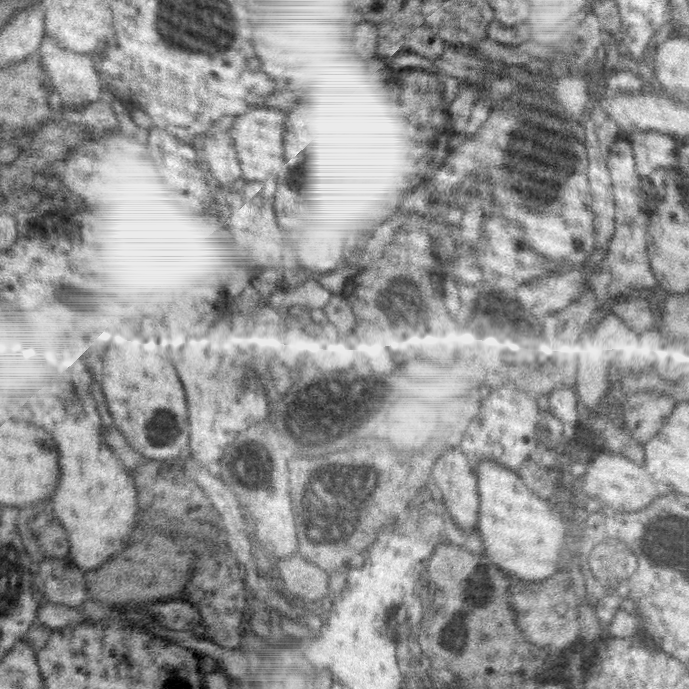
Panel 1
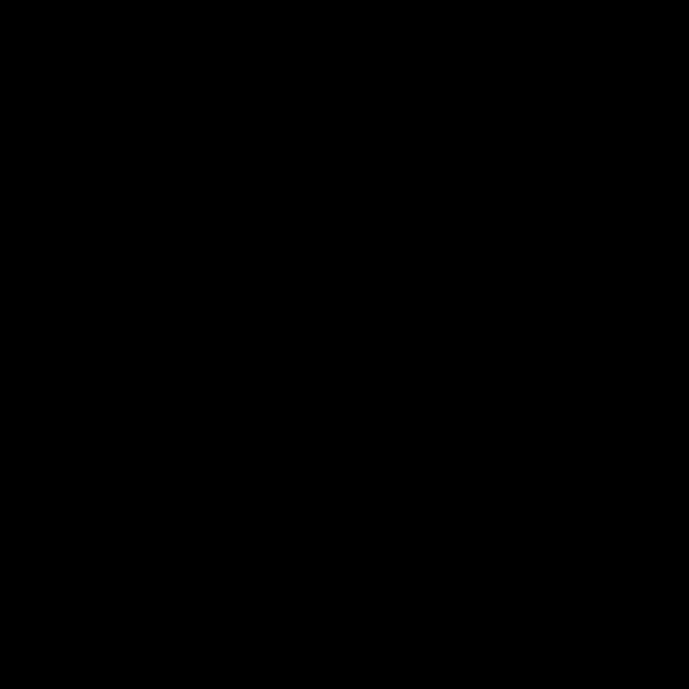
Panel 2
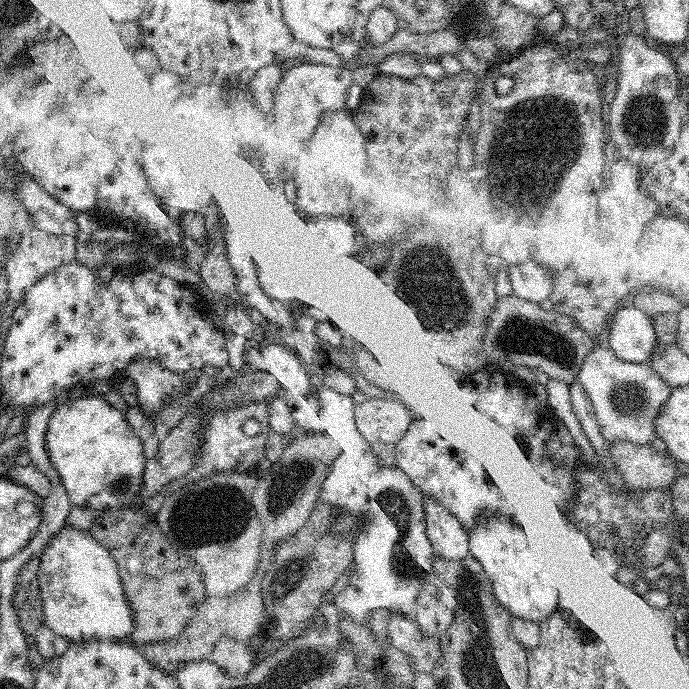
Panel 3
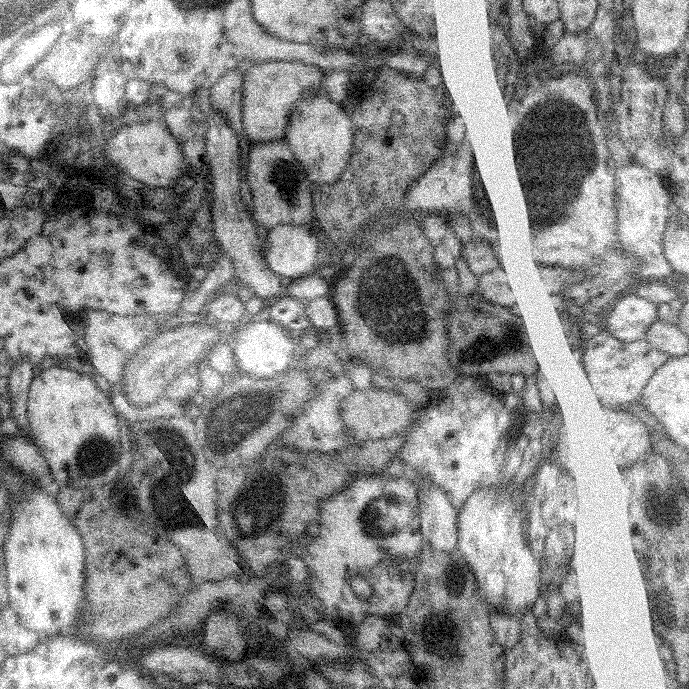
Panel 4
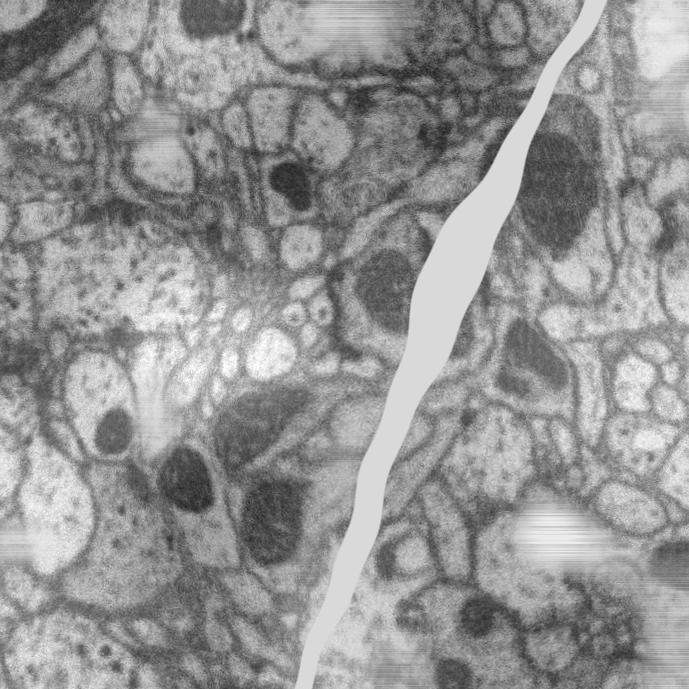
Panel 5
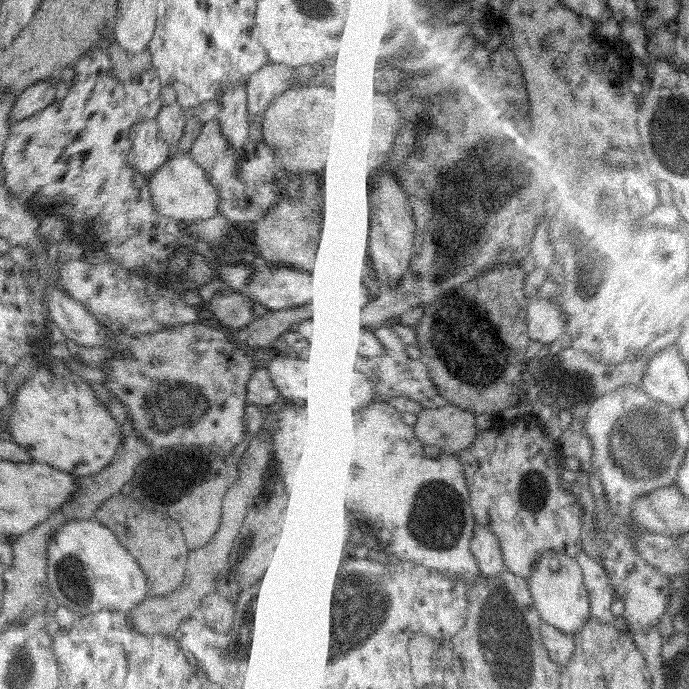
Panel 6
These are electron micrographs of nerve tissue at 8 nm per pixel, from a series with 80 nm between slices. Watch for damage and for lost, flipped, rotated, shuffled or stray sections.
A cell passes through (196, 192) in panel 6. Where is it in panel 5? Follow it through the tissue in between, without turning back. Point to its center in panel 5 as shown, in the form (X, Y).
(165, 163)

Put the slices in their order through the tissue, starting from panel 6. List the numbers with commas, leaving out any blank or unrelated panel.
6, 3, 4, 5, 1

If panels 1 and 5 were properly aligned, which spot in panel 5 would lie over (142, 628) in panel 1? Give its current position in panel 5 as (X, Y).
(99, 637)

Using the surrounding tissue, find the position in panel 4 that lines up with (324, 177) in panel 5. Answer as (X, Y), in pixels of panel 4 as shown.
(322, 173)

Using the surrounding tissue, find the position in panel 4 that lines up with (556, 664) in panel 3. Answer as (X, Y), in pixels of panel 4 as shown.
(536, 663)

